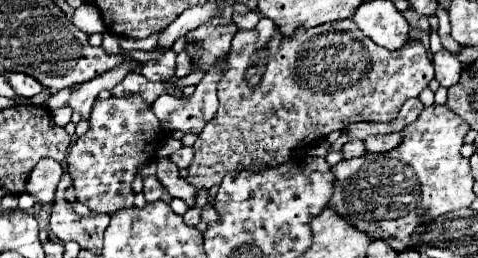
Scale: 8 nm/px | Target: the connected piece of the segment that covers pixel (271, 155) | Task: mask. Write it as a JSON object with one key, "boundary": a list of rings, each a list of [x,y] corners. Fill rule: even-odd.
{"boundary":[[[261,18],[251,30],[239,30],[233,38],[229,54],[229,72],[223,74],[217,86],[219,110],[195,140],[195,158],[189,176],[185,178],[197,190],[211,190],[221,184],[225,174],[237,168],[275,168],[291,158],[295,148],[305,148],[315,140],[323,140],[333,130],[345,130],[353,122],[391,122],[409,98],[417,98],[433,80],[433,64],[421,42],[409,42],[397,52],[377,46],[369,40],[353,20],[337,20],[311,30],[301,30],[297,36],[283,40],[281,32],[269,18]]]}

